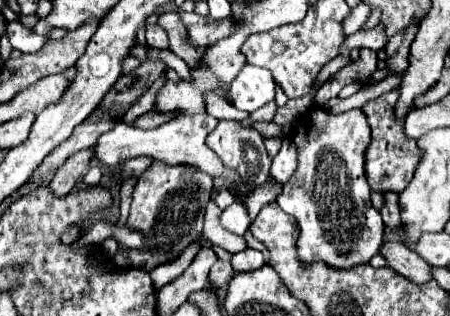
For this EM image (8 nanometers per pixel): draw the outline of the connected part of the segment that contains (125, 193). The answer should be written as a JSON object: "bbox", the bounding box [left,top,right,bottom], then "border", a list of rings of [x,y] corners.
{"bbox":[117,178,136,225],"border":[[[130,178],[127,181],[125,181],[125,183],[120,189],[120,217],[117,221],[118,225],[126,224],[126,221],[129,217],[130,205],[132,202],[132,193],[135,184],[136,181]]]}

